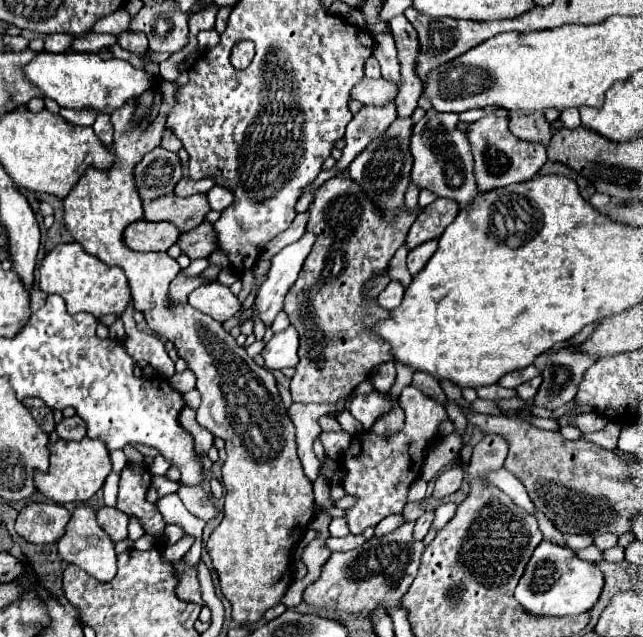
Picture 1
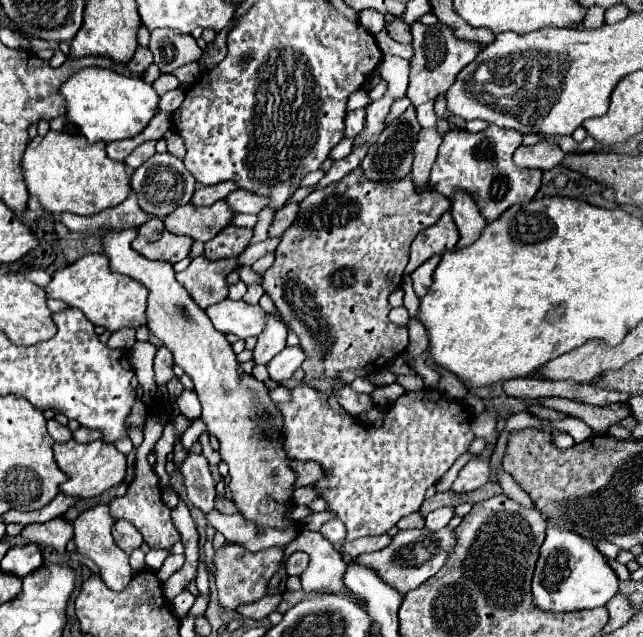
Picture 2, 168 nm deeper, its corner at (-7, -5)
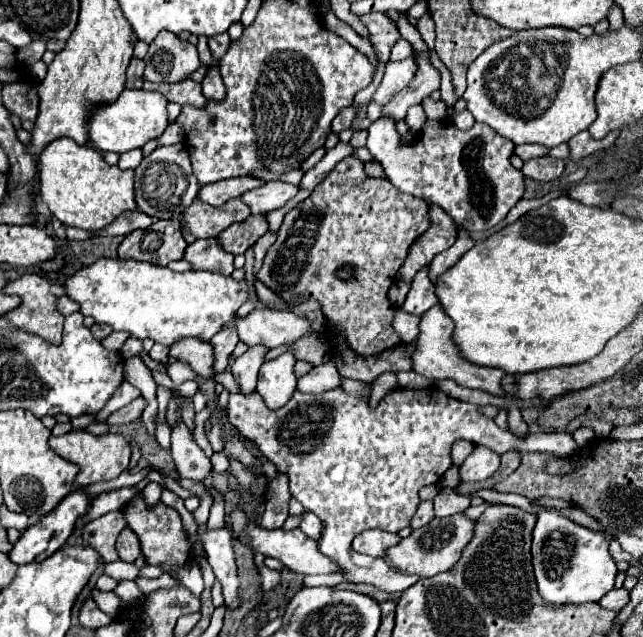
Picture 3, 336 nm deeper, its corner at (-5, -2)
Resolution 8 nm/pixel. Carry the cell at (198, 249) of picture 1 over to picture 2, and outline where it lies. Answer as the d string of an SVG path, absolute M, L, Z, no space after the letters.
M228 226L218 236L214 236L210 242L206 242L204 256L210 260L236 258L248 248L250 238L252 238L252 228Z

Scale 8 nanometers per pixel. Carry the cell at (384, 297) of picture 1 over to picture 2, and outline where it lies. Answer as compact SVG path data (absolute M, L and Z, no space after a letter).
M400 306L400 308L392 308L392 310L390 310L390 320L392 320L396 326L406 326L406 328L408 328L410 316L408 316L406 308Z

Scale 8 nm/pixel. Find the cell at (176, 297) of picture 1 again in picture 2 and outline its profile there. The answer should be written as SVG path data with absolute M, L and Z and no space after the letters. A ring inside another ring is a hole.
M198 256L190 262L186 270L178 272L176 278L190 292L190 296L200 308L208 308L210 304L216 304L218 300L228 296L226 274L230 274L234 268L238 268L236 258L208 260L206 256ZM218 268L226 268L226 270L218 272Z

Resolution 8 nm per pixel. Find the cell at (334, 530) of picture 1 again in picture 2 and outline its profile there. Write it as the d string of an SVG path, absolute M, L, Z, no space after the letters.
M332 518L332 520L324 522L318 532L320 532L326 540L330 540L334 546L340 546L342 540L344 540L344 536L346 536L346 528L344 528L344 524L342 524L338 518Z

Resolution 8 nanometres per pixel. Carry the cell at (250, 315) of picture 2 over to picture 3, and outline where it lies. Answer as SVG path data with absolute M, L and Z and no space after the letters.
M266 307L252 309L246 317L232 317L224 329L234 327L240 335L240 341L246 345L266 345L270 349L294 343L310 331L310 323L302 317L296 317L290 311L276 311Z

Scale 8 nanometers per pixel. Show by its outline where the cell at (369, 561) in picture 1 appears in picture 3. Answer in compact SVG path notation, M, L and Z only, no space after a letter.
M462 513L444 519L432 519L426 527L412 531L398 545L390 547L384 557L396 571L402 571L406 575L418 575L422 579L434 577L442 571L452 569L452 565L460 559L464 545L468 545L468 541L472 539L472 529L474 529L474 521L466 519Z

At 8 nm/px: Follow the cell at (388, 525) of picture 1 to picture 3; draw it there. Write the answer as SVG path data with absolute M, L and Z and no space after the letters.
M422 501L422 503L418 505L412 521L410 521L410 527L412 527L412 529L420 529L420 527L424 527L428 521L432 521L432 519L434 519L432 501Z

